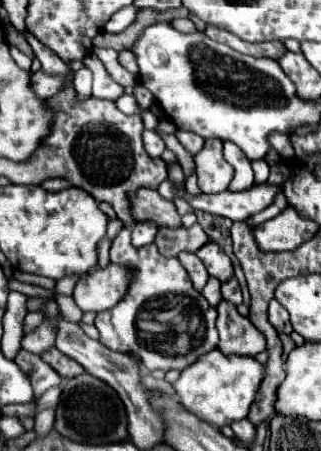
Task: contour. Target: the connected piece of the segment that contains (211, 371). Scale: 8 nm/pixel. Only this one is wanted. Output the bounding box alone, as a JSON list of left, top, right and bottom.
[174,348,264,428]

